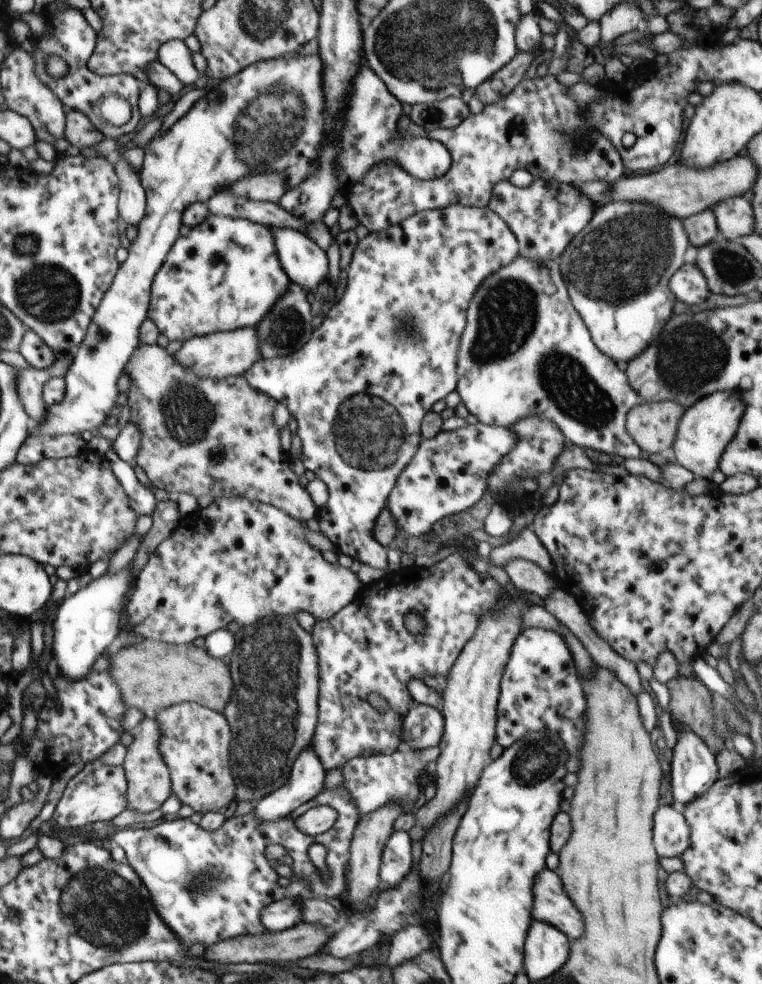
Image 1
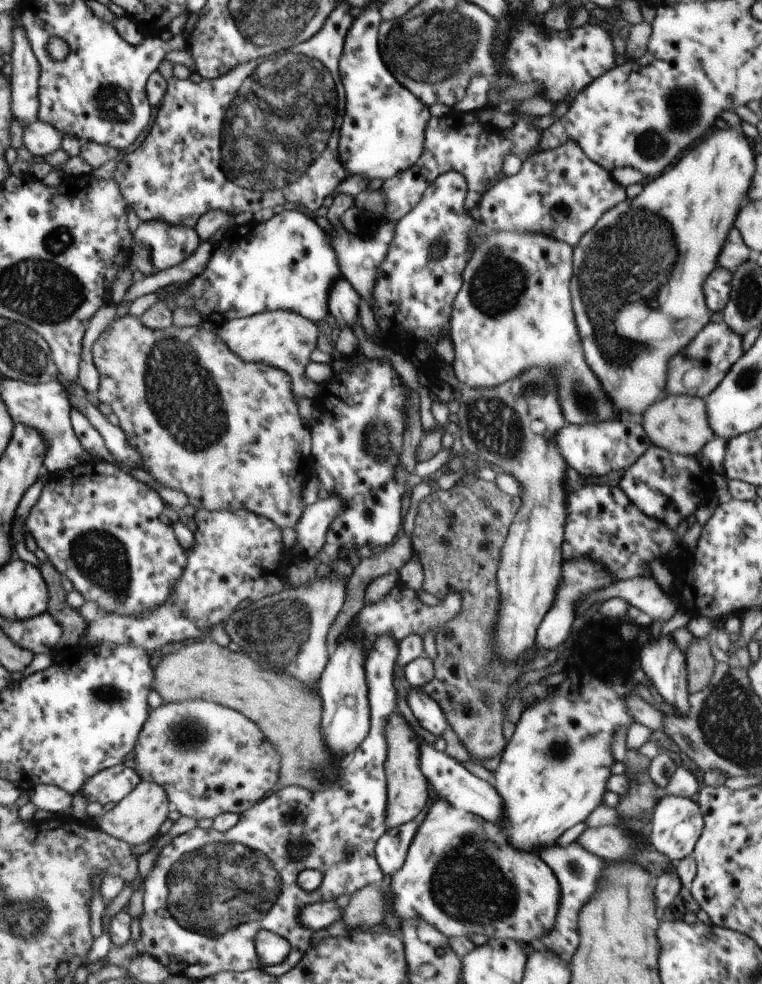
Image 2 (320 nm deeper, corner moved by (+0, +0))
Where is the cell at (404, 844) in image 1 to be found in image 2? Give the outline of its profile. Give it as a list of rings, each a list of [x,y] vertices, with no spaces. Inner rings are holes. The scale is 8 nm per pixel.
[[[414,820],[384,832],[375,847],[376,862],[381,872],[392,877],[407,858],[409,847],[418,831],[418,824]]]

